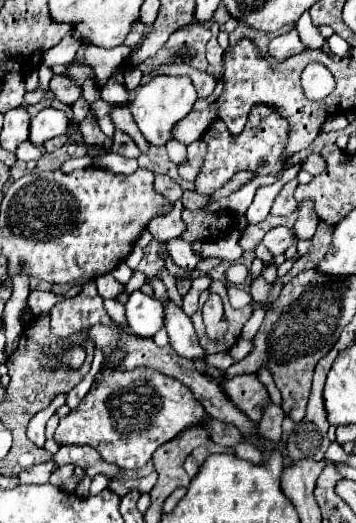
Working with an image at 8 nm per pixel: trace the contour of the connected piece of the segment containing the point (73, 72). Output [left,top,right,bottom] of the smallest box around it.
[66,62,102,94]

